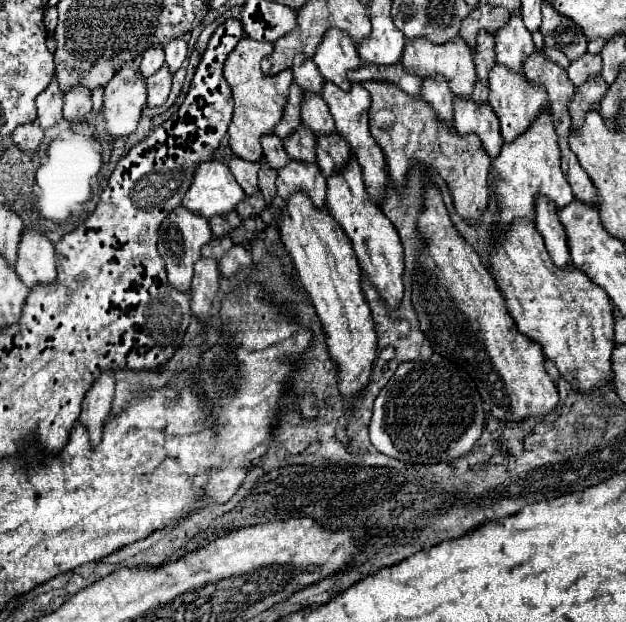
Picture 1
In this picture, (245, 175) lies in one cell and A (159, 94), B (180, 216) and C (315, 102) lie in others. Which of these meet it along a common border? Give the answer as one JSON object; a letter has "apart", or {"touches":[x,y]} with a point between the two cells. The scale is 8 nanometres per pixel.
{"A":"apart","B":"apart","C":"apart"}

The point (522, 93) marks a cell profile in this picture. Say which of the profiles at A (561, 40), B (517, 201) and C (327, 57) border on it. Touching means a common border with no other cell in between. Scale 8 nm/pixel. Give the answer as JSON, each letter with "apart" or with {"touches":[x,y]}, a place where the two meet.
{"A":"apart","B":{"touches":[528,127]},"C":"apart"}

